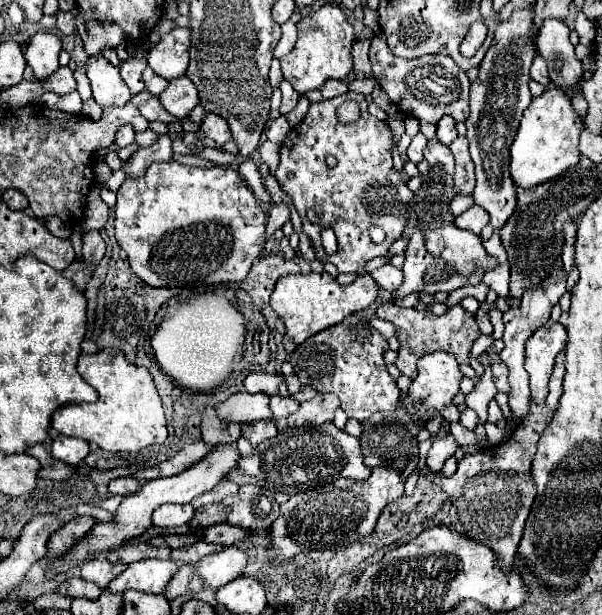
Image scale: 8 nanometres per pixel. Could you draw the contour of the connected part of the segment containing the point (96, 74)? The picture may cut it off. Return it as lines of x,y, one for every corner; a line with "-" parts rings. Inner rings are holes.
91,55
87,59
87,77
91,81
93,97
101,107
129,103
131,91
121,79
119,67
109,63
103,55

